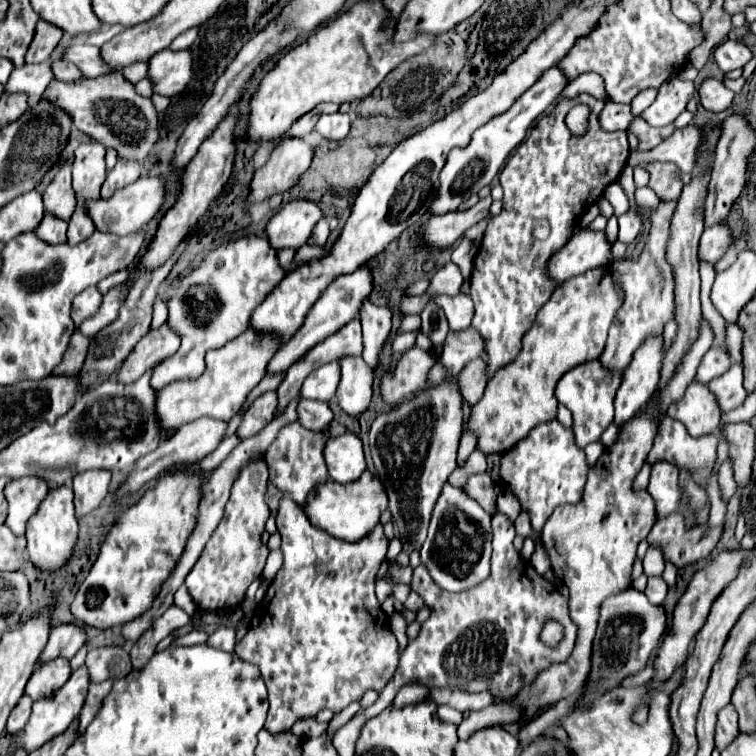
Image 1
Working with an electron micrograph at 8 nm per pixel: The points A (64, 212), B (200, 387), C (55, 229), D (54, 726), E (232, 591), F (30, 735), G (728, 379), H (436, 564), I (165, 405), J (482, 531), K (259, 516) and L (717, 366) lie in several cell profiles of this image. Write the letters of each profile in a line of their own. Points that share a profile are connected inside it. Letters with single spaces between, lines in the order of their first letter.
A
B I
C
D F
E K
G
H J
L

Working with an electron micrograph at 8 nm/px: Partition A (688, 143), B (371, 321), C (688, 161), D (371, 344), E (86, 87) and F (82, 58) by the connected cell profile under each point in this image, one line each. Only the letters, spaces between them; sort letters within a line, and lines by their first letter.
A C
B D
E
F

